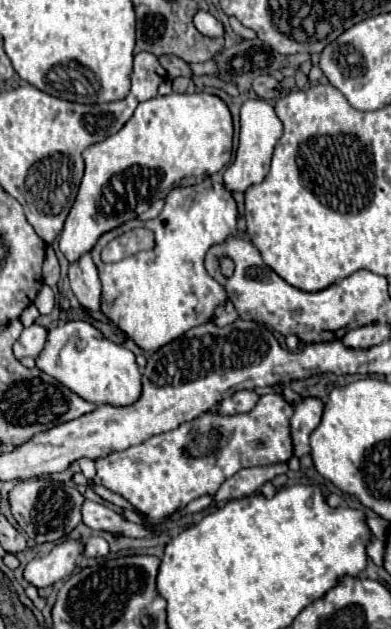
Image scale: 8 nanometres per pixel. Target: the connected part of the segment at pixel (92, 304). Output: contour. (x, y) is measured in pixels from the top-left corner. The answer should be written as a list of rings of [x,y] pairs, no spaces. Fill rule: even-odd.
[[[84,255],[76,263],[70,263],[68,277],[70,277],[70,287],[78,297],[80,305],[88,311],[100,311],[102,283],[96,265],[92,261],[92,255]]]

